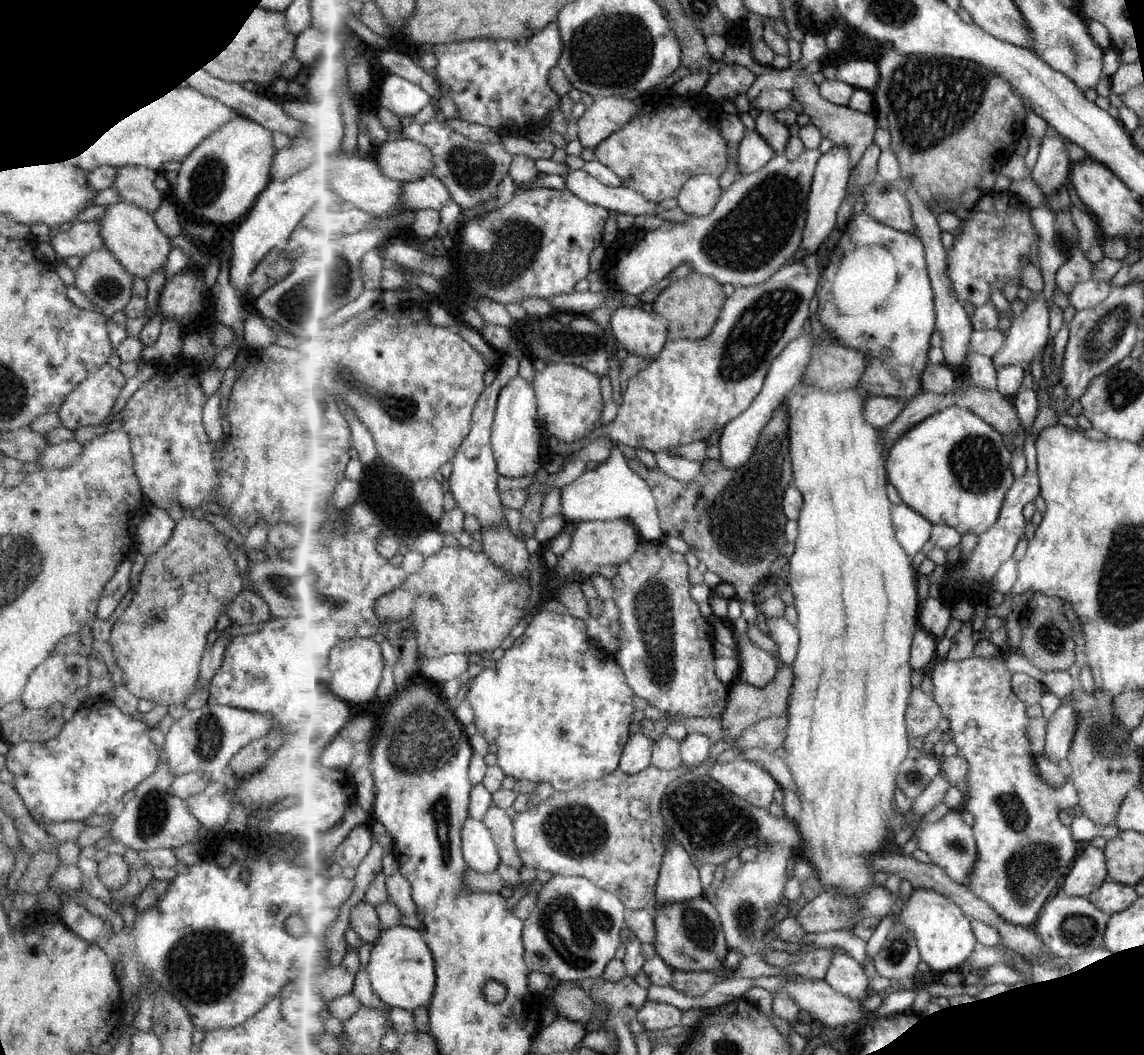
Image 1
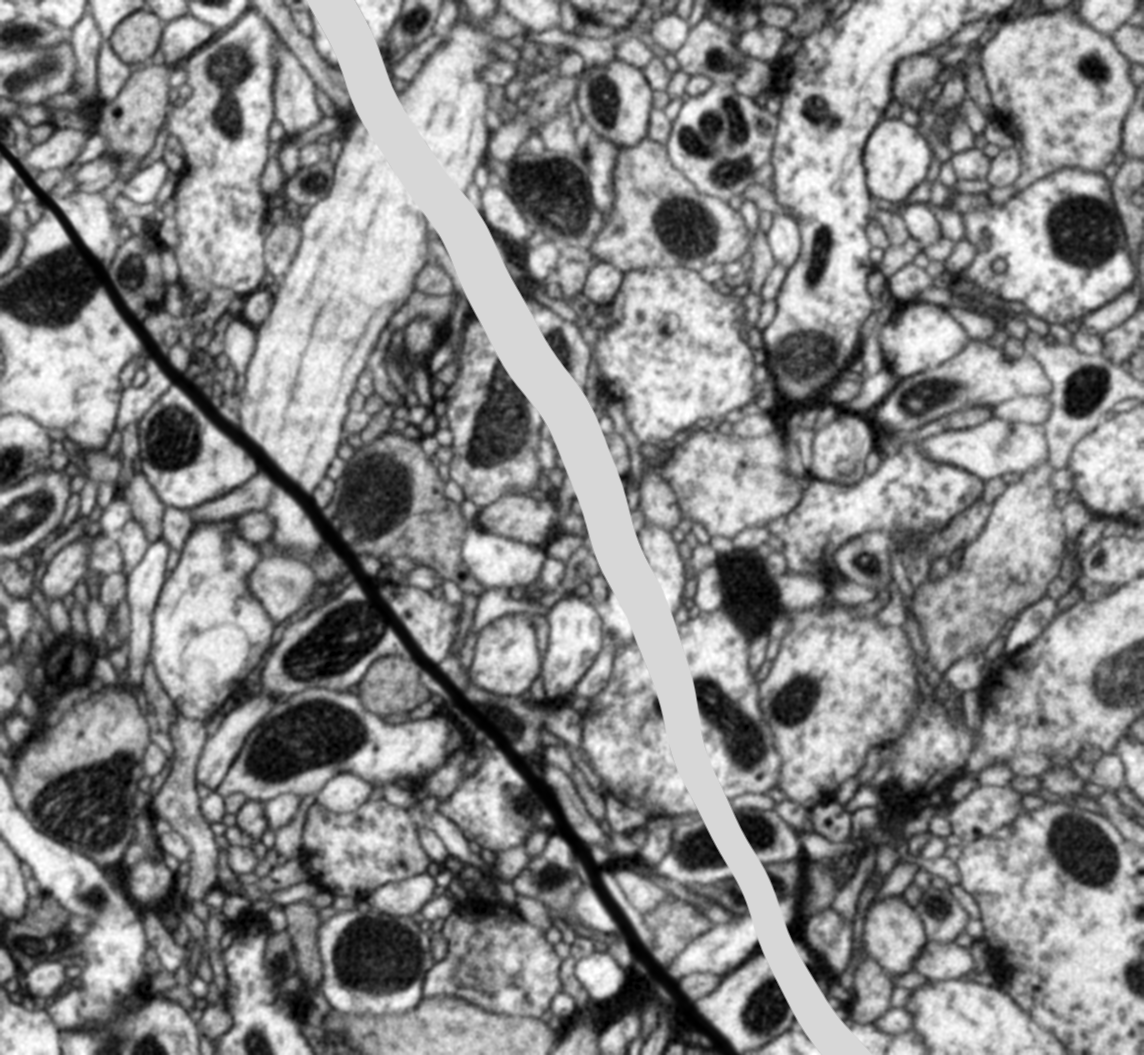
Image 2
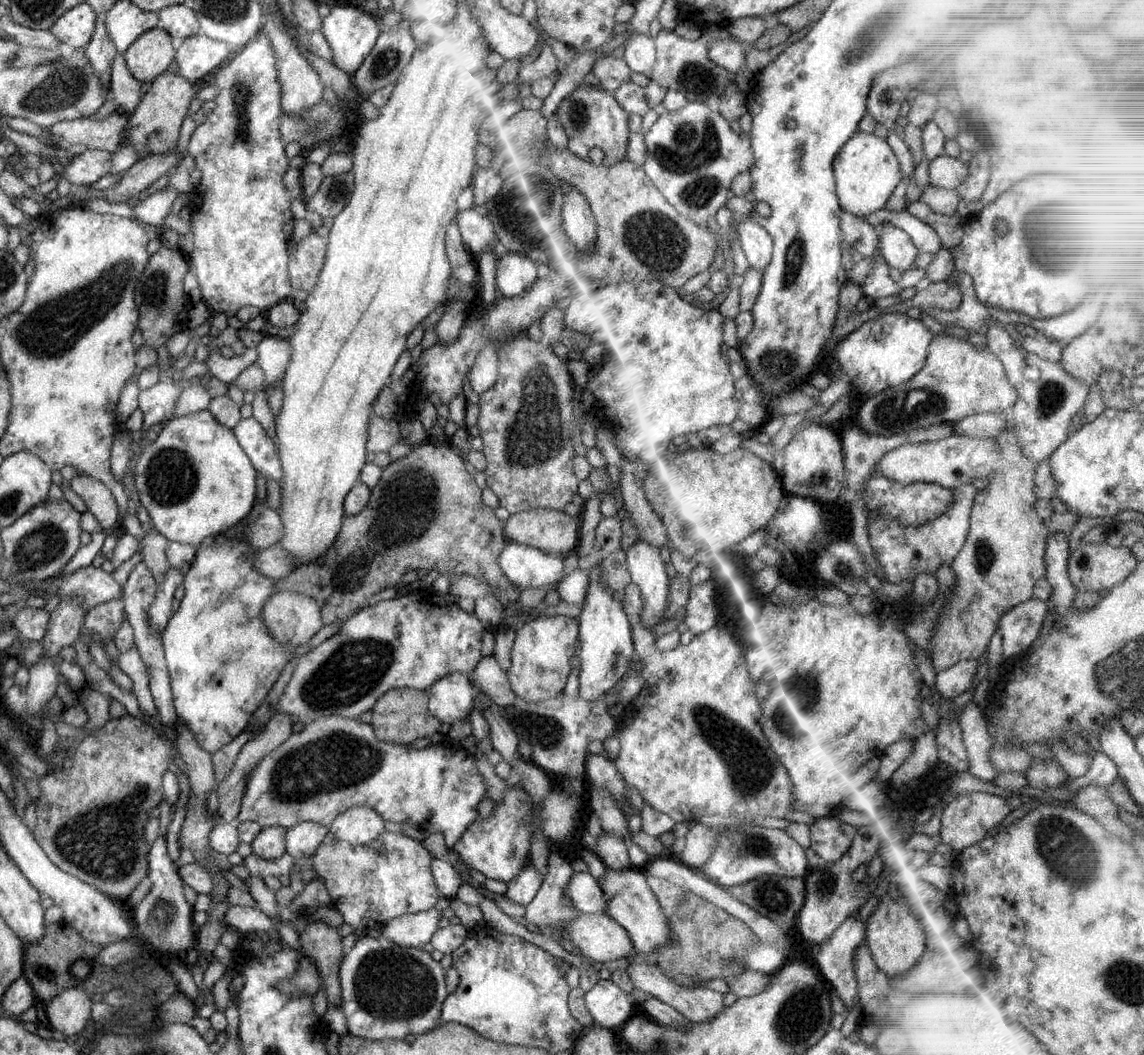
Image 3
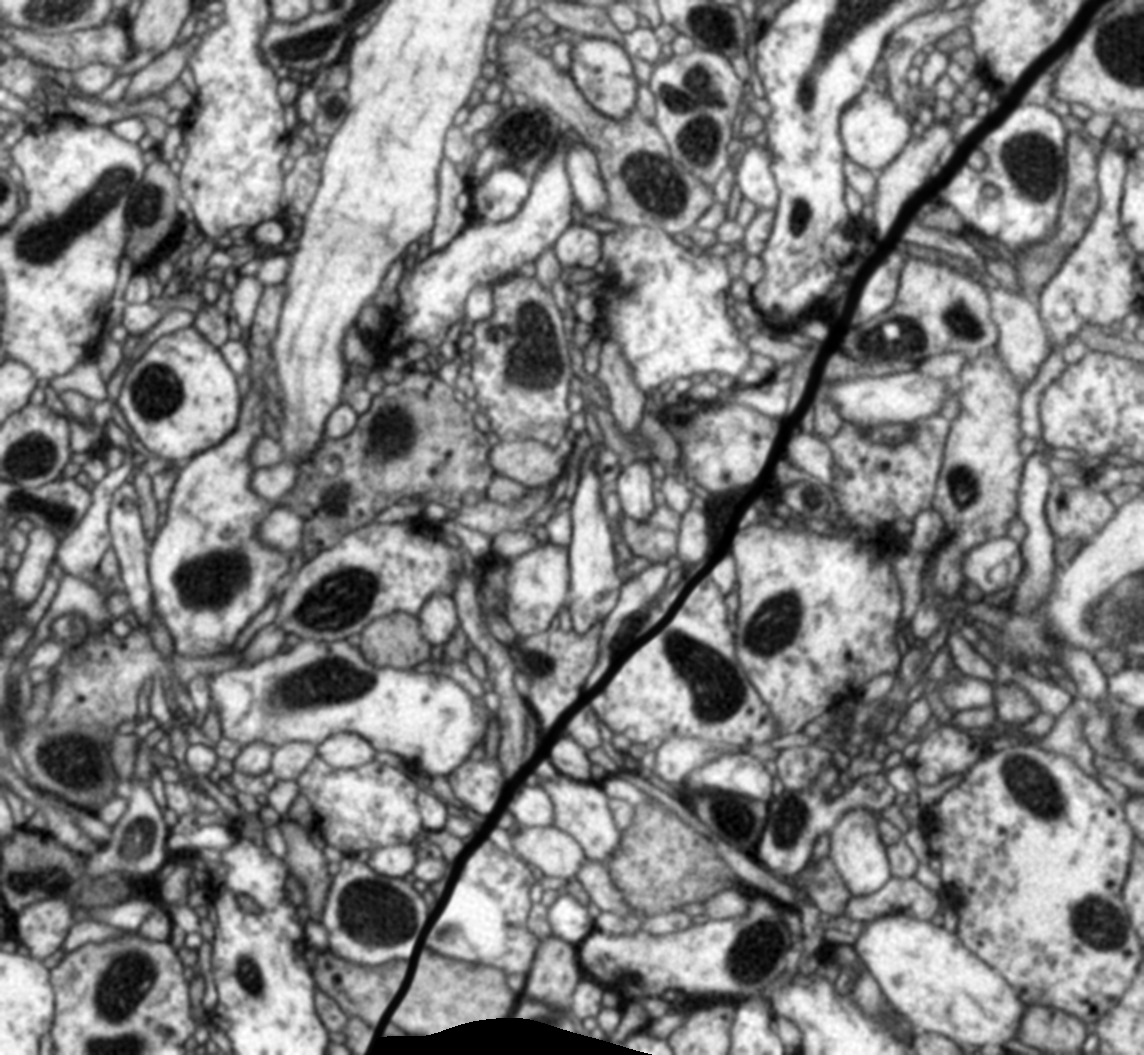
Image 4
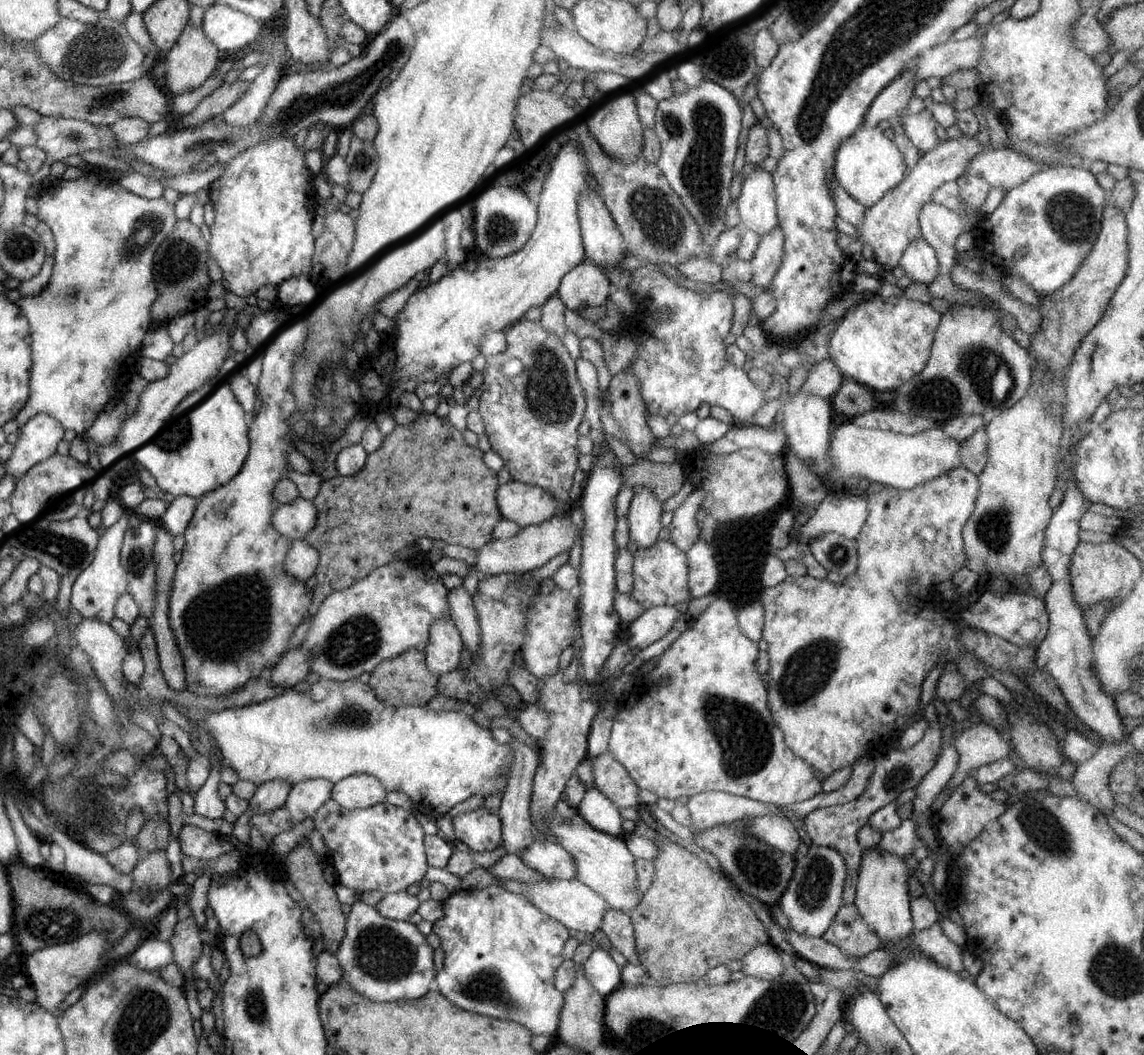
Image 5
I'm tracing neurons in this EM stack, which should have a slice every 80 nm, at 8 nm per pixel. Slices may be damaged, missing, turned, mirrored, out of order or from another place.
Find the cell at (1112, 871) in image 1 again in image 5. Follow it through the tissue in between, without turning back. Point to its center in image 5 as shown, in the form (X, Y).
(166, 20)

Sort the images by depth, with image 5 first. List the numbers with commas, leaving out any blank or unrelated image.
5, 4, 3, 2, 1

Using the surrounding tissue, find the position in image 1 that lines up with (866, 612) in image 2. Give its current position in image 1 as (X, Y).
(275, 546)

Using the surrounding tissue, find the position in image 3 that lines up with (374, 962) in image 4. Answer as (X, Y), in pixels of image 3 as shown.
(395, 1034)

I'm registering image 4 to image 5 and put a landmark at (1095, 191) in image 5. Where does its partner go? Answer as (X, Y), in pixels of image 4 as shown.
(1061, 131)

